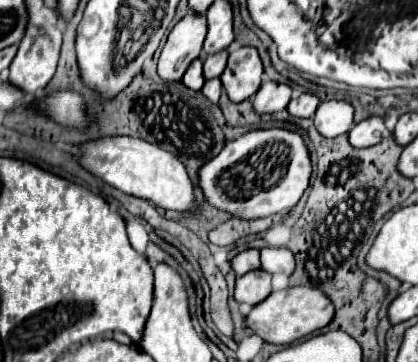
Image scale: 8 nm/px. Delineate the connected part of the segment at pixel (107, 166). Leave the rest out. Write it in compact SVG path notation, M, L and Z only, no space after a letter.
M105 137L83 145L83 149L85 155L81 157L81 165L93 175L97 175L99 179L103 179L105 183L109 183L111 187L127 195L147 199L161 209L171 209L179 213L199 211L199 205L195 203L195 195L193 195L193 183L187 175L187 169L169 151L135 137Z

